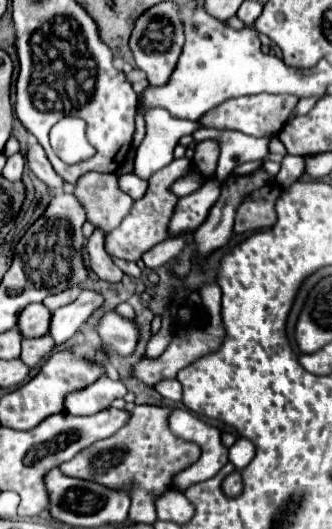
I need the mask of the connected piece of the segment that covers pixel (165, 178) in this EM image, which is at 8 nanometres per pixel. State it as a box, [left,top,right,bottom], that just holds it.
[105,158,191,262]

